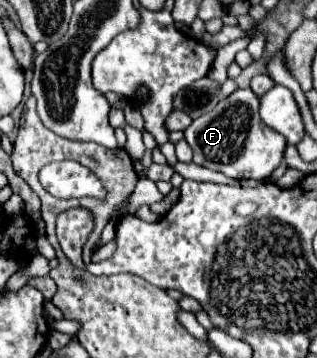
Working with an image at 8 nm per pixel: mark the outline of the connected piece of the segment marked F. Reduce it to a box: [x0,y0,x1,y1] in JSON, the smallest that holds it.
[184,89,287,179]

